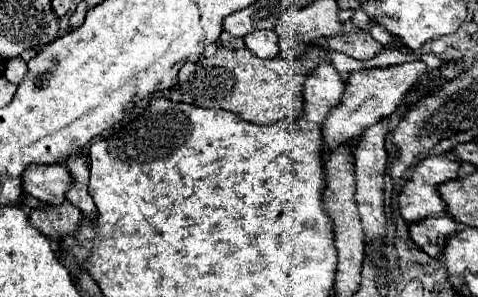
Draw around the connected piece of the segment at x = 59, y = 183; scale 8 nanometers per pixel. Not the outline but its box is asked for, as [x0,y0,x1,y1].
[23,165,73,205]

